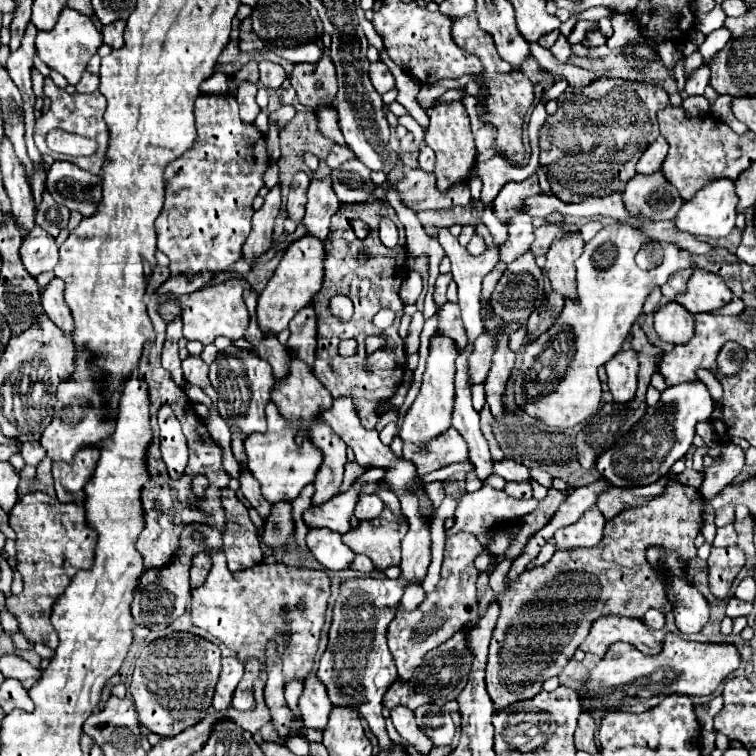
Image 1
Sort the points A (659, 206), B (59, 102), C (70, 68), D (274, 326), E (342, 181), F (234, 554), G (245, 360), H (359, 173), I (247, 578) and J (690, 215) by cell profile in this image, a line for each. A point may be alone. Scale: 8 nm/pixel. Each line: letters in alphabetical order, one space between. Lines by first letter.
A
B
C
D
E H
F
G
I
J

